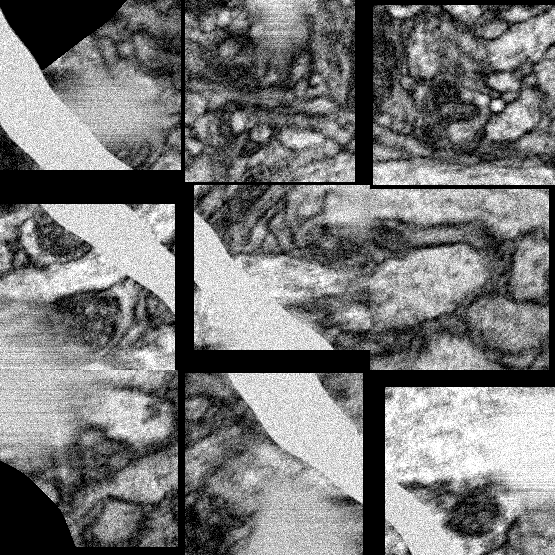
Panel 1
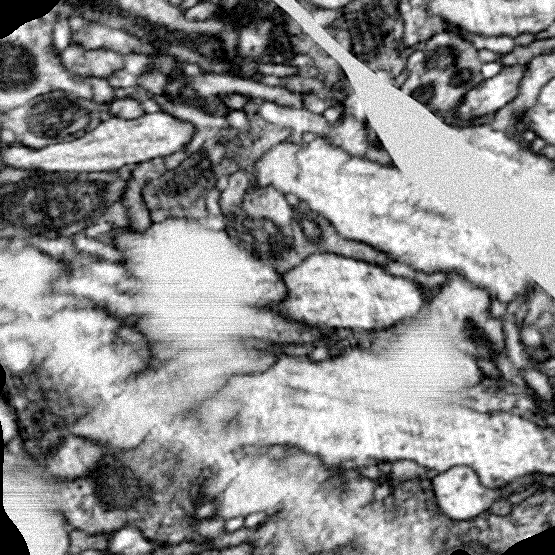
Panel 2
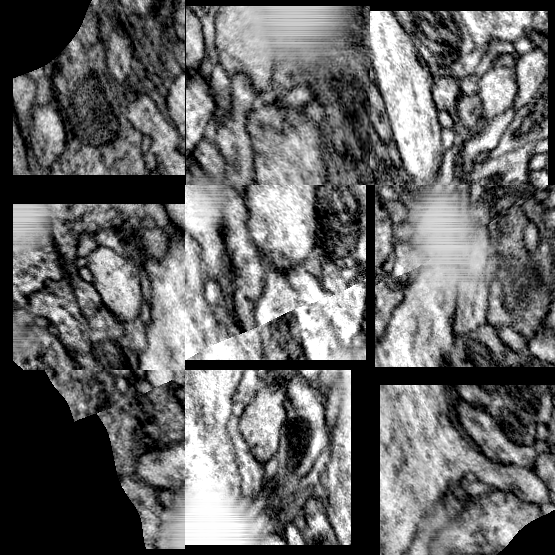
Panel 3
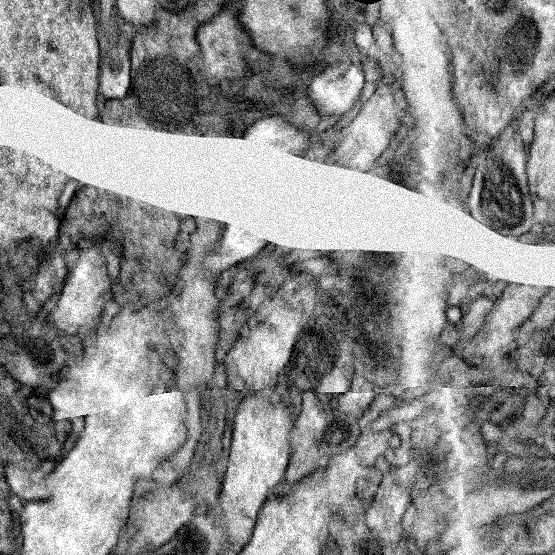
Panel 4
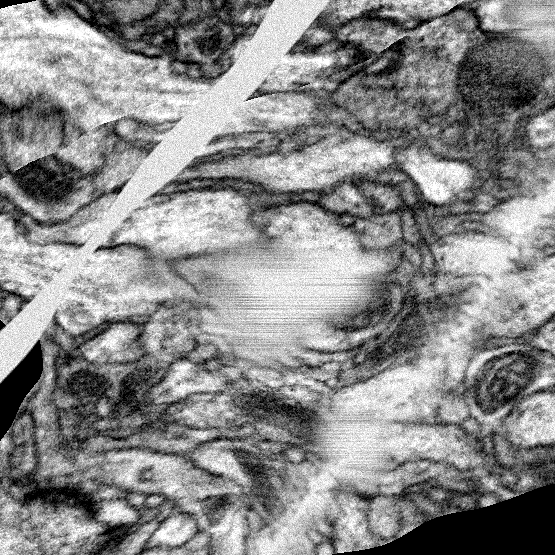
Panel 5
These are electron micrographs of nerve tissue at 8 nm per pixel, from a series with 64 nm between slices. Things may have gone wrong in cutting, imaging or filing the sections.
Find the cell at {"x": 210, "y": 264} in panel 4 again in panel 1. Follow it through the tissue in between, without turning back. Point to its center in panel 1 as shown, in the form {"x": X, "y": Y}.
{"x": 120, "y": 413}

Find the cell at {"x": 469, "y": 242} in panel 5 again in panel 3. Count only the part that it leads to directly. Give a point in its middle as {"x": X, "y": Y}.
{"x": 241, "y": 31}

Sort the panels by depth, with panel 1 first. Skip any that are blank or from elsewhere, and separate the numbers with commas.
1, 2, 3, 4, 5

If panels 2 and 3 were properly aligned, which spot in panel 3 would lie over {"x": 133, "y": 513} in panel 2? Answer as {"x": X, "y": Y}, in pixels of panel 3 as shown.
{"x": 76, "y": 133}

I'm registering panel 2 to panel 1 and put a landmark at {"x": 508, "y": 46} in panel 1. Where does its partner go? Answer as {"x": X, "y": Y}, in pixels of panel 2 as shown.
{"x": 521, "y": 8}

